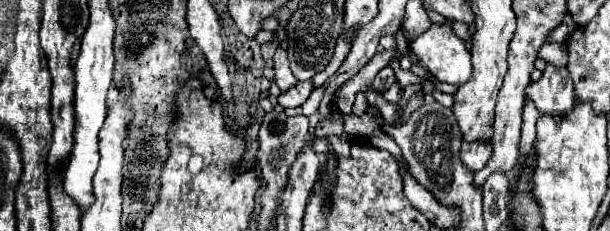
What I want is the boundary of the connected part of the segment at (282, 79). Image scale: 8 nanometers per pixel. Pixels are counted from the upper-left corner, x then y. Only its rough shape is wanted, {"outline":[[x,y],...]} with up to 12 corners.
{"outline":[[284,49],[274,55],[274,81],[282,93],[298,83]]}

